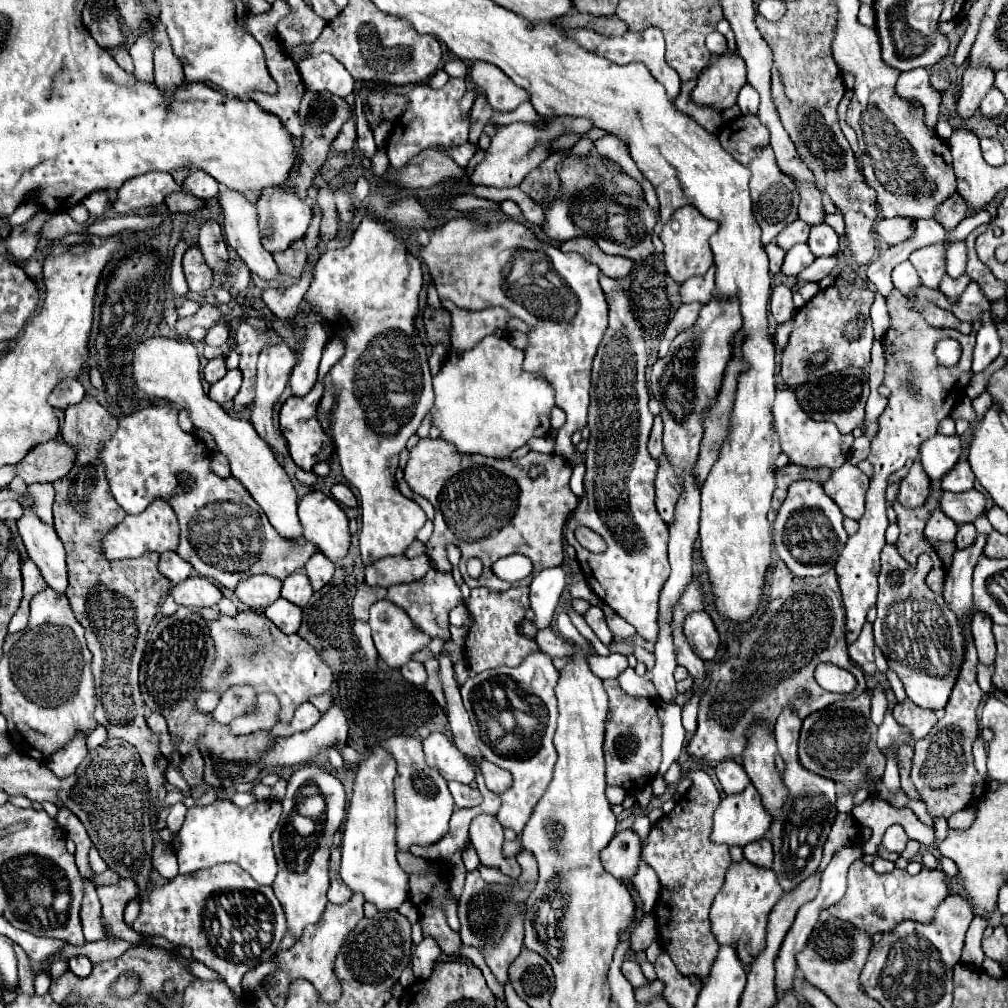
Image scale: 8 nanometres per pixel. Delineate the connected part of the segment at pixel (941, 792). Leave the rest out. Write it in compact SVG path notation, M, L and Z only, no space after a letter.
M968 643L968 655L964 659L960 679L952 691L952 699L948 701L944 719L938 721L936 727L932 727L932 731L924 739L914 743L910 777L916 791L920 793L920 799L926 803L928 815L932 819L938 819L938 817L950 819L950 815L954 815L956 811L964 809L968 803L978 799L976 789L982 783L982 779L974 769L972 743L978 733L976 709L984 693L976 681L976 667L978 667L978 655L974 649L974 643Z

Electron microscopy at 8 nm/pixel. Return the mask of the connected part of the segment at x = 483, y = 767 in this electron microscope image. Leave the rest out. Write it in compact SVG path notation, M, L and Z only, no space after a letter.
M486 759L480 763L480 771L482 771L482 775L484 775L486 787L488 787L492 793L502 793L502 791L506 791L506 789L510 787L510 783L512 783L510 771L500 769L500 767L496 767L494 763L490 763L490 761L486 761Z

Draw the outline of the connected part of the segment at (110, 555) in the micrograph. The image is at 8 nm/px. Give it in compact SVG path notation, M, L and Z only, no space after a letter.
M154 499L148 509L144 509L138 515L126 515L124 521L120 521L116 527L106 531L100 539L100 549L104 559L116 561L116 559L134 559L140 557L146 551L164 553L168 549L176 549L180 539L180 528L176 521L176 513L164 499Z

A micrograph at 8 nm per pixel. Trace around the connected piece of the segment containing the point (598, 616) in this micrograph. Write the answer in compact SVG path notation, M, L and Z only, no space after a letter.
M590 607L586 613L584 613L584 619L586 619L586 623L592 627L592 631L596 633L596 637L604 643L604 645L610 645L612 643L612 633L610 633L610 629L608 629L608 625L606 625L606 617L604 617L604 613L602 613L602 609L600 607Z

